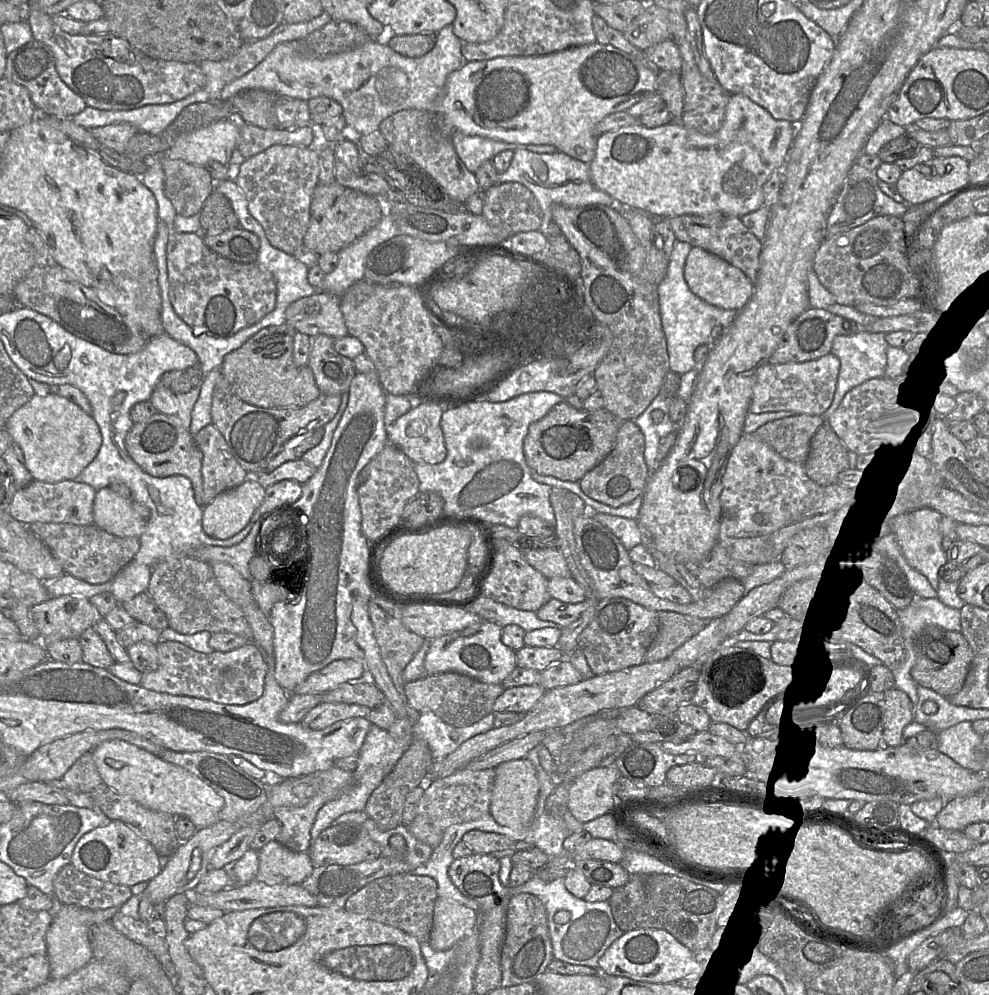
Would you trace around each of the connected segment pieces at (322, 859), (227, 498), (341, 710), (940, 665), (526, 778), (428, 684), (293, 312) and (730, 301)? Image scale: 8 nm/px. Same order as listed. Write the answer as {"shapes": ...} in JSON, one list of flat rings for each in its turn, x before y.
{"shapes":[[[363,823,332,824,323,830,307,851,313,866,350,865,378,858,380,846,371,839]],[[254,478,222,492,203,510,203,529,215,539,225,540,240,532,262,504,265,489]],[[320,702,303,717,301,723,311,730,322,730,337,721,356,717,367,718,370,710,357,704]],[[928,625,916,639,916,662,911,669,911,676,918,685,930,688,944,697,951,697,962,689,972,660,972,649,961,632]],[[526,758,510,760,495,768,490,800,490,814,502,826,512,829,528,827,534,818,539,795,539,781,533,764]],[[445,672,405,682,403,691,409,706,415,712,433,712,445,723,459,728,470,726,493,713,493,705,503,693,504,687,501,684,484,683,457,672]],[[321,290,291,303,285,311,285,319,294,331,308,336,325,334,337,339,349,335,340,298]],[[691,248,684,266,684,278,690,290,700,299,715,307,740,311,751,299,754,284,744,272,702,248]]]}

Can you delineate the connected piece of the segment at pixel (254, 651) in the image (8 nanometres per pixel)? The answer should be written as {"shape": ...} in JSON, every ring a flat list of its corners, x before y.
{"shape":[[175,641,156,644,158,667,143,672,140,685,148,690,177,696,191,696,227,705,246,705,259,699,265,690,268,665,254,642,229,652,197,652]]}

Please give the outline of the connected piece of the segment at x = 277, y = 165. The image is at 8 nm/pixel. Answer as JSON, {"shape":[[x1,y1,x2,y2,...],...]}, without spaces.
{"shape":[[273,145,245,159,237,174,233,173,248,200,250,214,260,223,273,247,294,255,296,249,303,245,310,224,312,194,319,184,319,171,316,147]]}

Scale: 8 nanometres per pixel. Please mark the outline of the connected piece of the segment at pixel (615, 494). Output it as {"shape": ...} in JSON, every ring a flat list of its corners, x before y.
{"shape":[[625,420,617,432,612,451,579,481,582,491,592,499,614,508,637,503,650,477,644,451,645,439,642,431,634,420]]}

